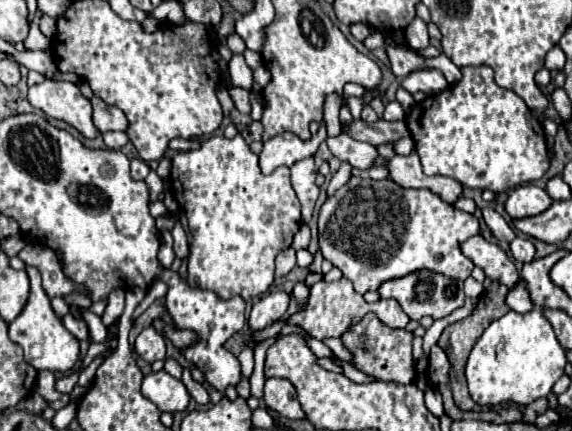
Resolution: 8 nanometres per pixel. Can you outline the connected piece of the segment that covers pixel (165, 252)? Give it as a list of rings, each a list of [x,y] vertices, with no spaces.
[[[162,232],[162,246],[160,246],[160,252],[158,252],[158,260],[164,268],[170,268],[172,262],[174,262],[174,250],[172,250],[172,236],[170,232]]]

